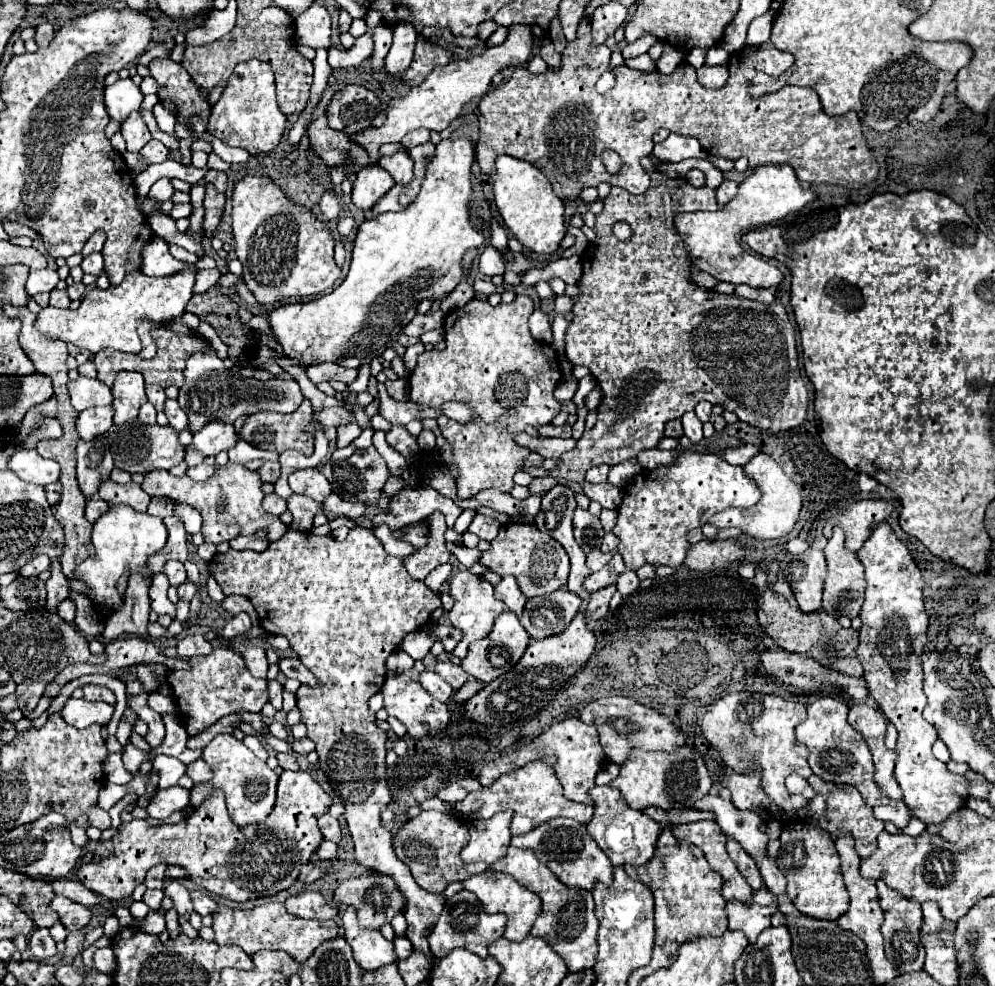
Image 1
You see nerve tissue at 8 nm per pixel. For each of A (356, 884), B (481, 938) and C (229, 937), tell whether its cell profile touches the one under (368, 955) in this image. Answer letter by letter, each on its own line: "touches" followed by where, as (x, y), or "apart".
A: touches (358, 920)
B: apart
C: touches (340, 926)

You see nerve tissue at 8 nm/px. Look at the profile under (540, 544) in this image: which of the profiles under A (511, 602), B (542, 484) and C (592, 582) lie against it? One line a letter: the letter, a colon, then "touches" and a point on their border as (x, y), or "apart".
A: touches (517, 584)
B: apart
C: apart

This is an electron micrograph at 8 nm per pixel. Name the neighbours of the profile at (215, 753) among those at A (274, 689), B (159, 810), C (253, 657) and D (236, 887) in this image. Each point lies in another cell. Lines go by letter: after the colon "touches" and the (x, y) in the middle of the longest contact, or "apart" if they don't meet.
A: apart
B: touches (189, 797)
C: apart
D: touches (227, 809)

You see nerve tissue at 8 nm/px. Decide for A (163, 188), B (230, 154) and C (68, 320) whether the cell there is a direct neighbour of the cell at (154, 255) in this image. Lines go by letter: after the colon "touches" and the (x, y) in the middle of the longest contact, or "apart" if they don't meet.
A: apart
B: apart
C: touches (167, 275)

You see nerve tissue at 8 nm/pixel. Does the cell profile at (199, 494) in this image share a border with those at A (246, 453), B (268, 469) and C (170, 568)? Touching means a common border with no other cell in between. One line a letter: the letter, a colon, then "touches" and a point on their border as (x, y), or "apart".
A: touches (237, 462)
B: touches (259, 476)
C: apart

